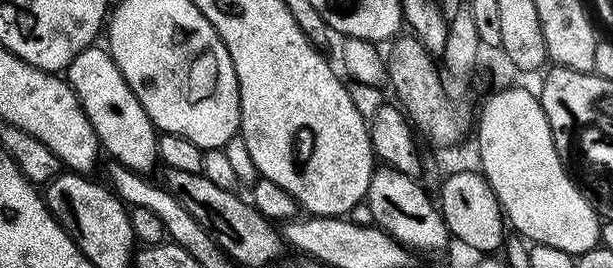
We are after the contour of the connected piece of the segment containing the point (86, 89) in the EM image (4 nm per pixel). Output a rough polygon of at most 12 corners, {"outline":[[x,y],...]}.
{"outline":[[107,49],[66,69],[99,146],[139,173],[157,129]]}

